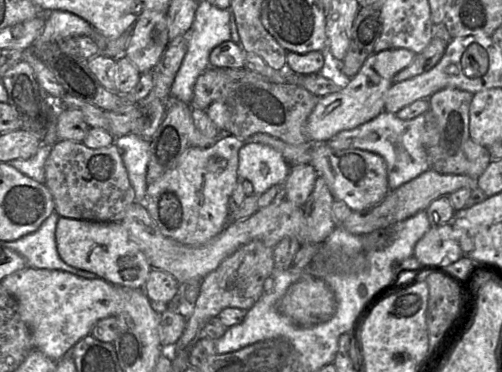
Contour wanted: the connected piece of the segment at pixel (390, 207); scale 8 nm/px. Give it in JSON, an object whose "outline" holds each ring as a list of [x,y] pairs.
{"outline":[[[430,168],[410,182],[405,183],[396,190],[390,191],[388,195],[383,199],[383,201],[371,209],[364,212],[352,212],[341,224],[338,224],[337,226],[342,226],[346,231],[352,234],[367,234],[377,229],[389,230],[395,224],[415,215],[417,212],[426,210],[431,202],[442,196],[449,196],[451,193],[461,188],[476,187],[475,180],[476,179],[473,179],[467,175],[441,174]]]}

